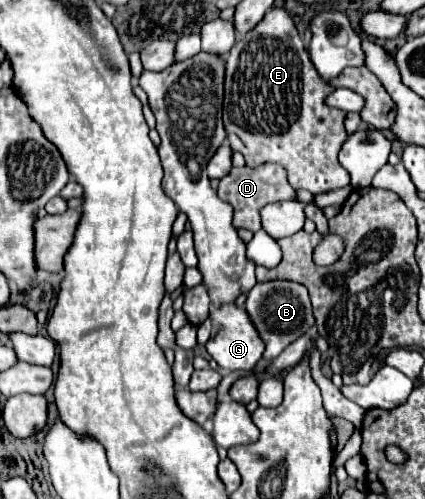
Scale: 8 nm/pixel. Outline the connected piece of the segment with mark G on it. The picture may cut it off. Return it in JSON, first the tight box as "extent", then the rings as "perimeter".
{"extent":[206,304,264,370],"perimeter":[[[224,304],[224,306],[212,306],[212,310],[222,312],[222,324],[216,332],[216,336],[212,336],[206,342],[206,350],[208,354],[218,362],[220,368],[224,370],[252,370],[258,360],[262,358],[264,352],[264,344],[262,338],[258,336],[248,312],[244,308],[240,308],[238,304]]]}

